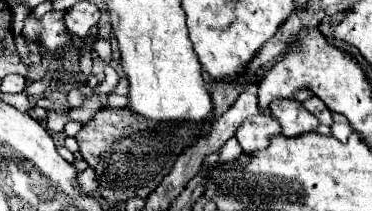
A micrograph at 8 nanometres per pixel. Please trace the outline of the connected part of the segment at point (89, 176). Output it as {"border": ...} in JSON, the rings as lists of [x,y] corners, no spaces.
{"border":[[[91,166],[87,170],[83,170],[83,172],[79,172],[77,180],[79,180],[79,186],[81,186],[81,190],[85,194],[95,194],[97,192],[97,174],[95,174],[95,170]]]}

